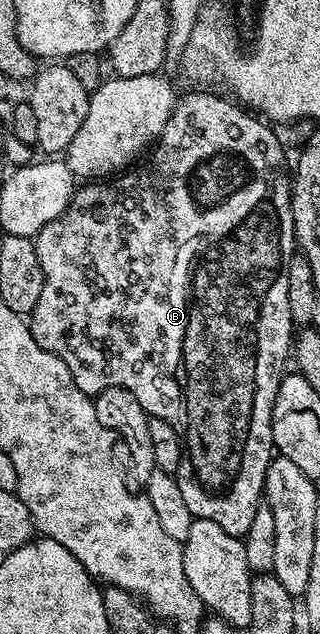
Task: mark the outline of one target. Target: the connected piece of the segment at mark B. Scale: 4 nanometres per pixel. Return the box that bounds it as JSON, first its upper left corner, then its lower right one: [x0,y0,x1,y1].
[28,90,296,539]

